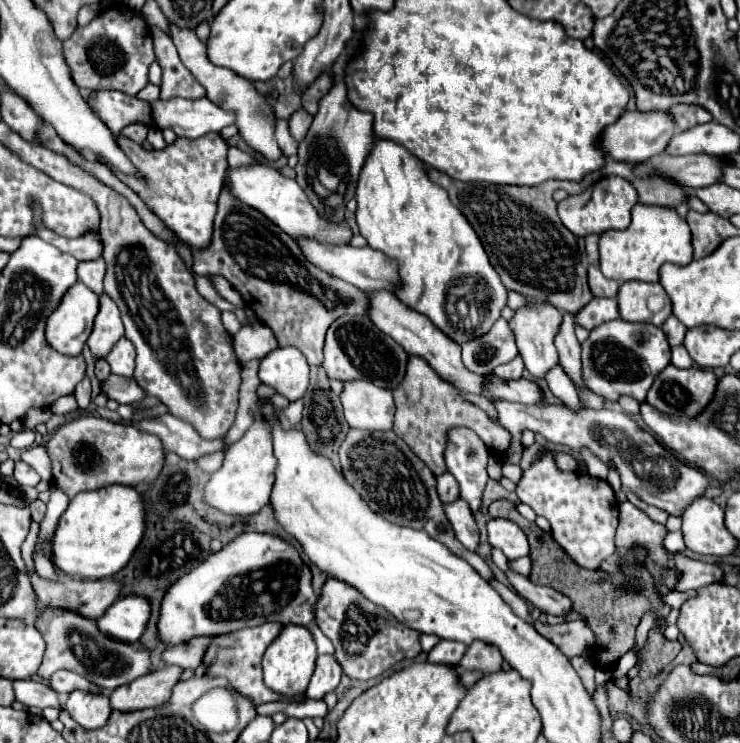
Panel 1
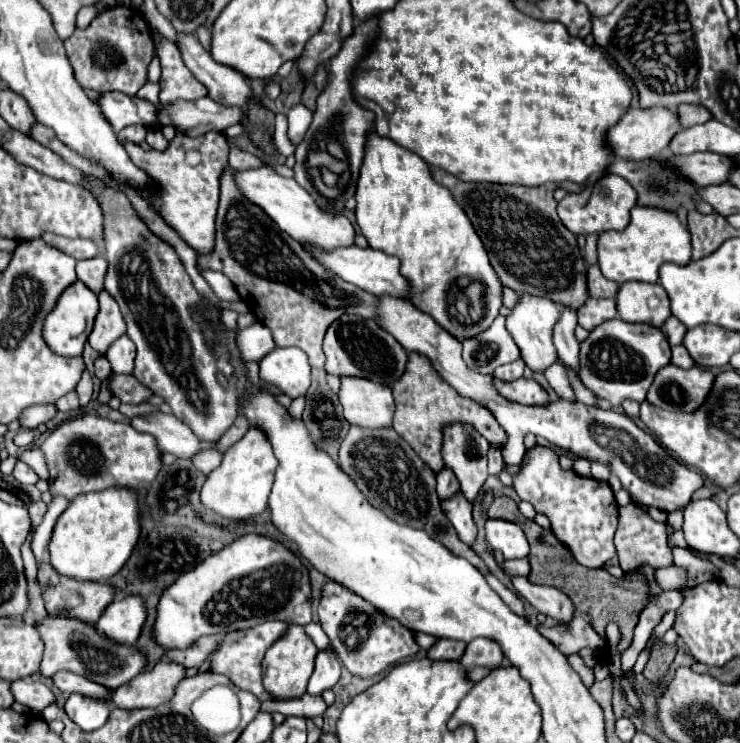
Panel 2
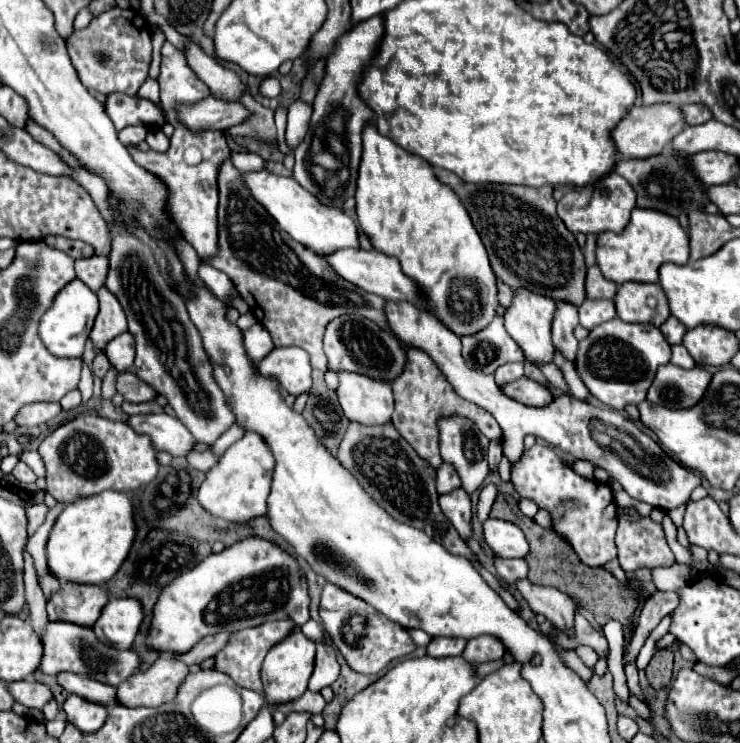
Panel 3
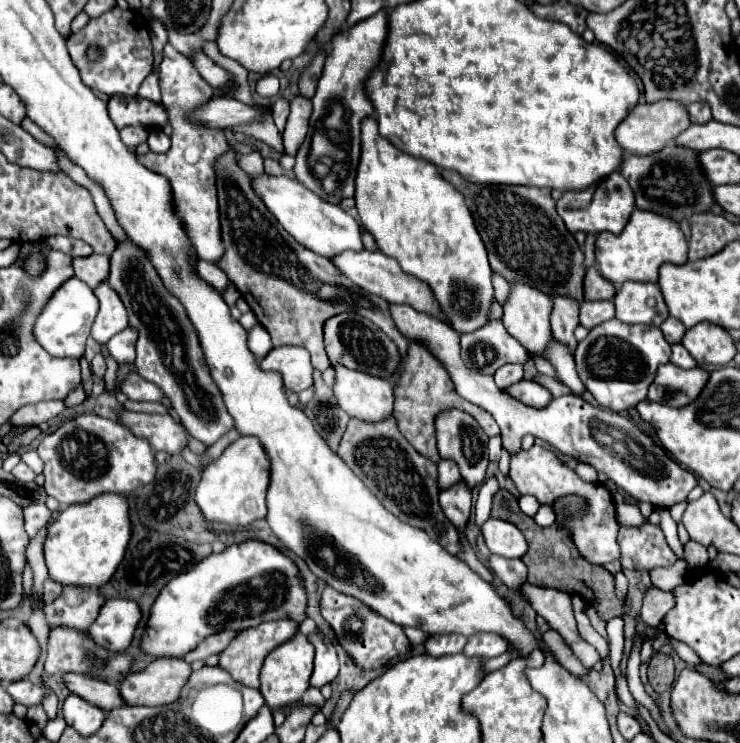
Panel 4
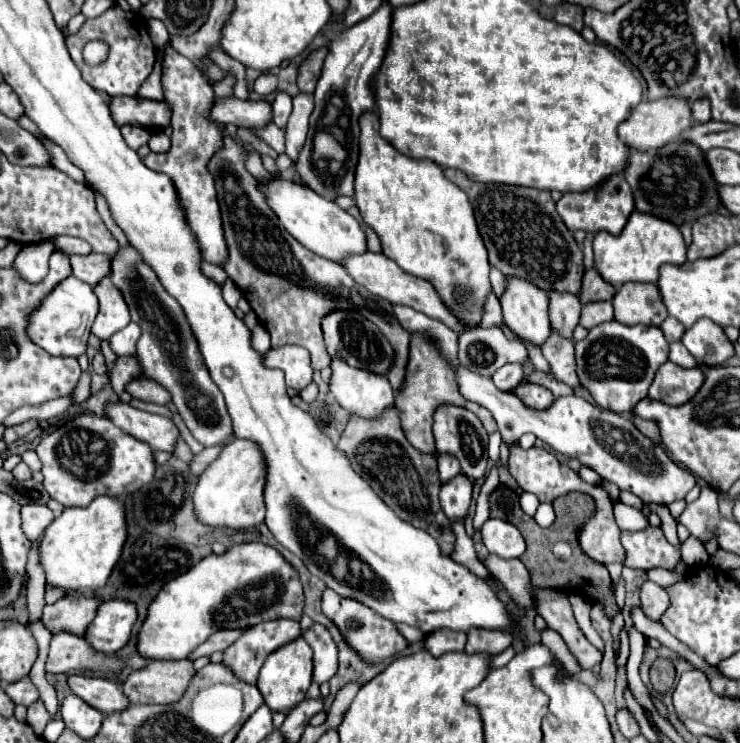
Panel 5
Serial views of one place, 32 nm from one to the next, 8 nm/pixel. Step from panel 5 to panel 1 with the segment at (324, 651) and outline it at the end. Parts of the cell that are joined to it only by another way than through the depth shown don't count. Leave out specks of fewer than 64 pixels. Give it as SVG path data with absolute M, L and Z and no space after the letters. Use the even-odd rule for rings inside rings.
M320 656L316 660L316 670L314 670L314 676L308 684L306 696L310 700L324 700L324 696L328 692L336 690L336 686L340 684L340 678L342 678L342 670L340 670L336 658L334 656Z

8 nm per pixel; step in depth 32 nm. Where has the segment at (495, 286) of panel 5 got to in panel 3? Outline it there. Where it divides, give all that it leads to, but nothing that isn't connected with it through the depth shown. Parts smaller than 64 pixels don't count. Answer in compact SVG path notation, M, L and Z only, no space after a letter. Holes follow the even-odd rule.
M499 278L496 280L498 288L498 298L500 305L508 308L512 304L512 296L514 296L513 290L506 284L504 284Z

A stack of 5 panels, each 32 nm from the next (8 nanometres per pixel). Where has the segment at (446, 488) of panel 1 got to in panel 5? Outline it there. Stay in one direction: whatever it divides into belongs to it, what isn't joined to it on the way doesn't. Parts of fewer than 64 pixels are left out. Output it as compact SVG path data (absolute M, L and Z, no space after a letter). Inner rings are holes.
M440 454L438 456L438 472L440 472L440 480L442 484L446 484L448 480L456 478L460 474L460 464L454 456L448 456L448 454Z

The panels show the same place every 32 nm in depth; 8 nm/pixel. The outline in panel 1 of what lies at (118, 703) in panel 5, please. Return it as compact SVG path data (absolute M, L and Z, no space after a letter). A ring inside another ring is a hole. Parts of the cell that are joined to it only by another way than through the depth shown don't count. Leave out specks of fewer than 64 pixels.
M70 670L54 672L50 676L50 688L54 688L54 692L58 692L58 694L70 694L74 690L88 690L88 692L98 690L94 684L84 680L84 676L78 676L76 672L70 672Z

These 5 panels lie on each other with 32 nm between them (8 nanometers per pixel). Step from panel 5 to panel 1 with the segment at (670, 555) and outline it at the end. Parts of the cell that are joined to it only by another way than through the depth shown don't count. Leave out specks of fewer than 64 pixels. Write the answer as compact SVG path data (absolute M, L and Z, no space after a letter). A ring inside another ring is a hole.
M620 502L616 548L622 556L628 556L632 552L632 546L640 544L646 548L650 560L662 564L666 560L666 548L662 544L664 536L666 536L666 528L662 524L652 522L644 512L640 512L630 502Z

